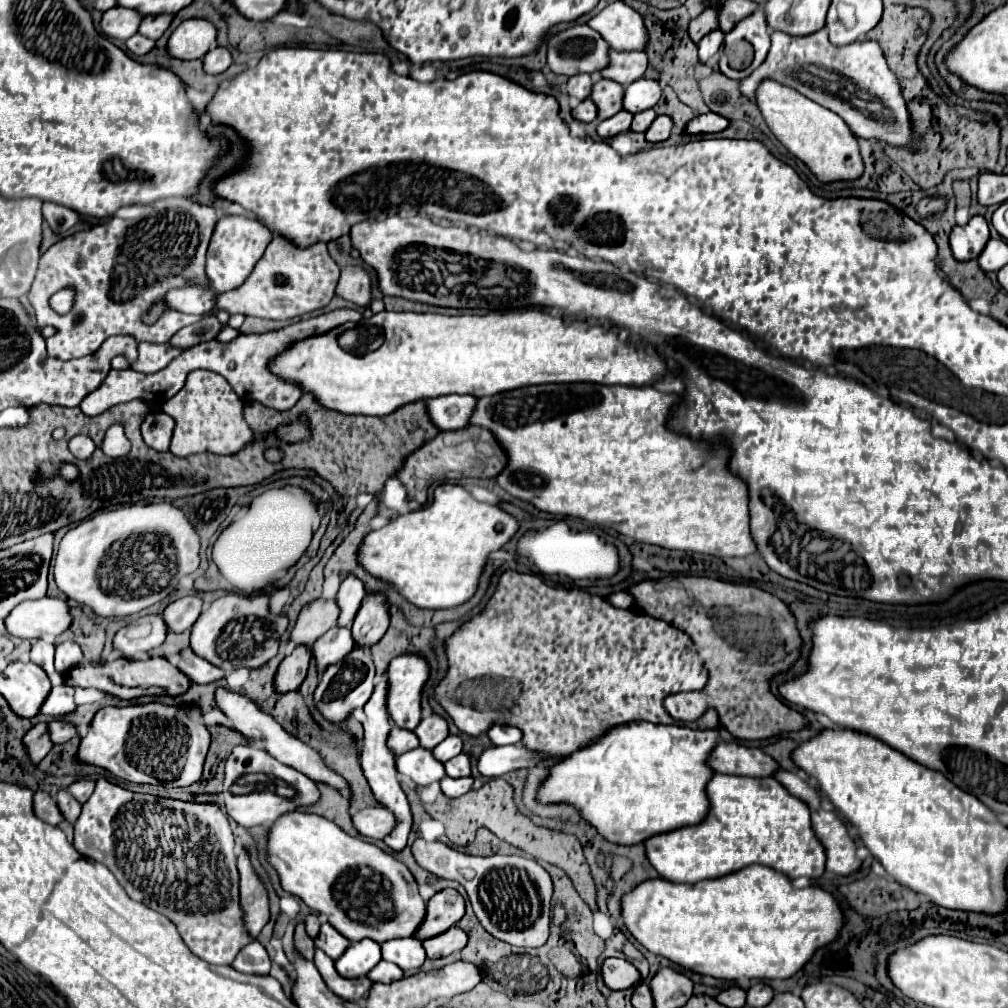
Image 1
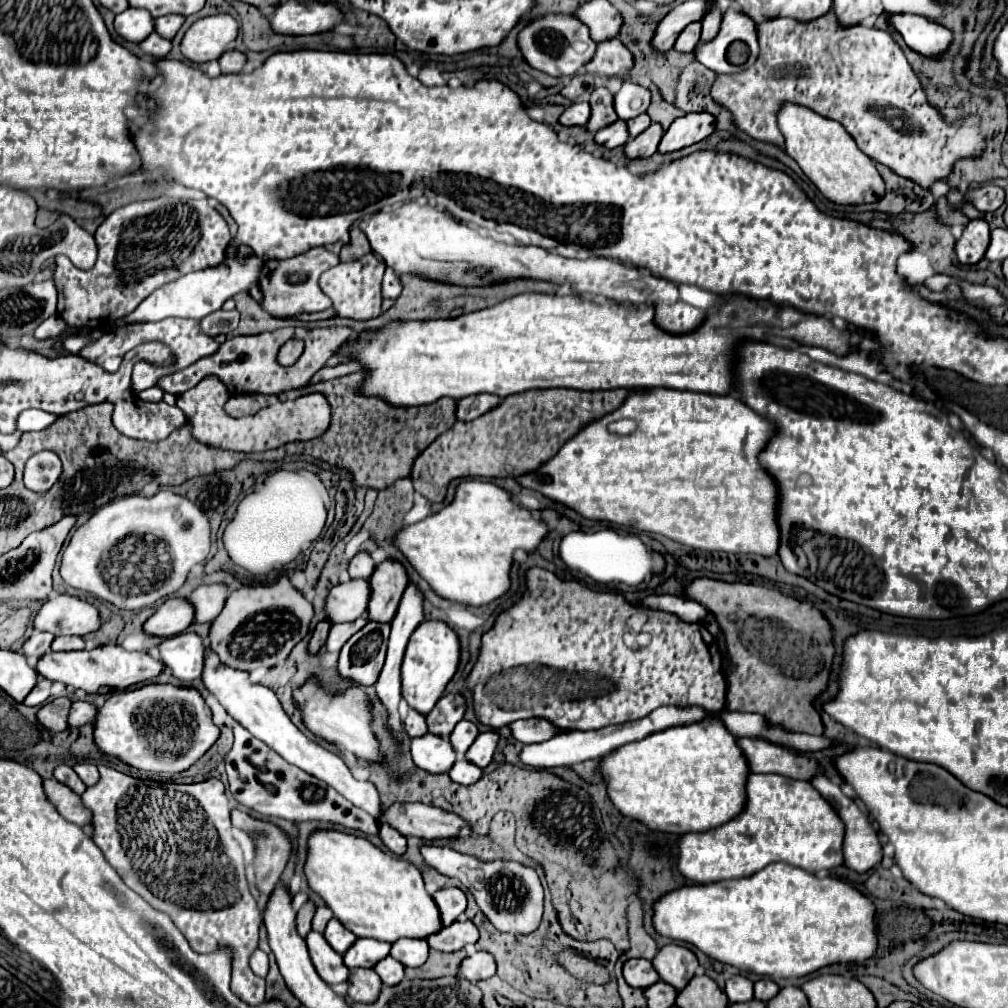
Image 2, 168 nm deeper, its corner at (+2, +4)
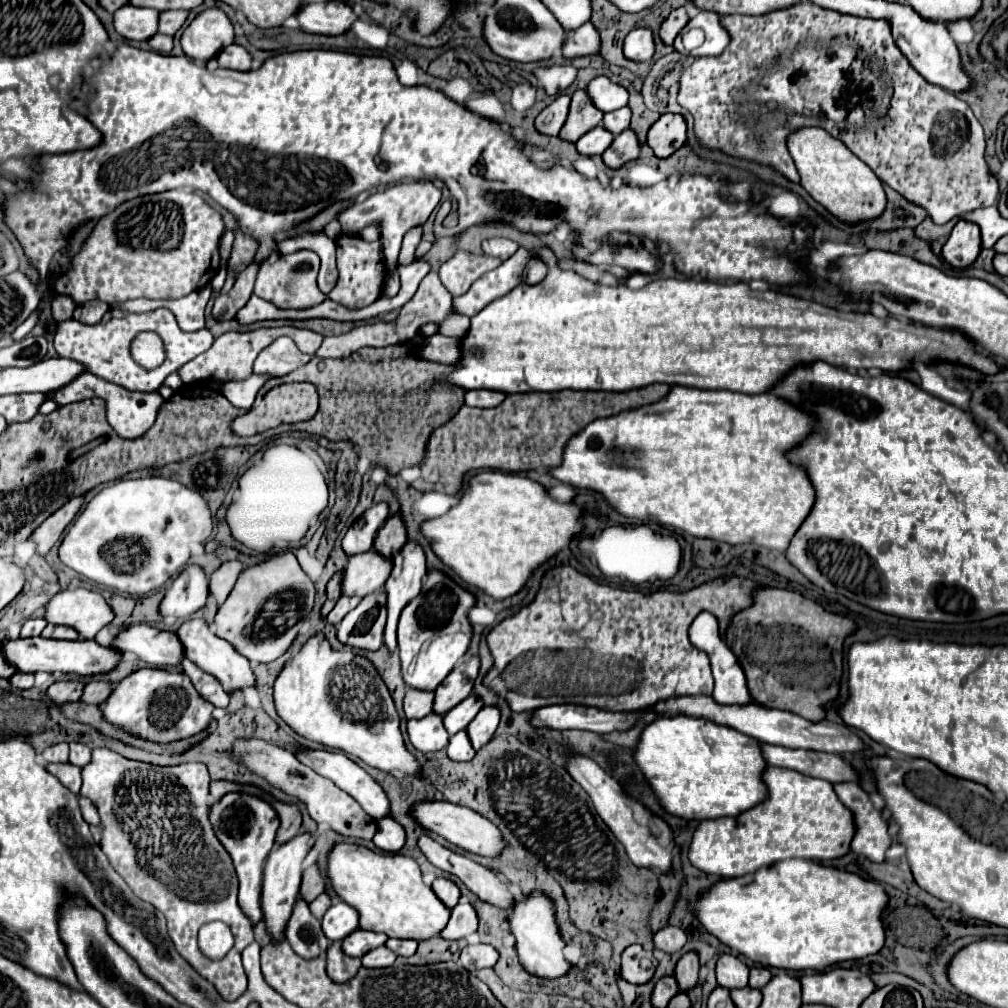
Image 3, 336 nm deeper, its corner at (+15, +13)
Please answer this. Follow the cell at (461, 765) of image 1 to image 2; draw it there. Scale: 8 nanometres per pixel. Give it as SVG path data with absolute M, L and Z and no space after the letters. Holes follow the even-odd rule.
M494 730L478 734L474 744L466 752L466 758L470 758L470 762L474 762L476 766L486 768L492 762L492 756L494 756L494 750L498 746L498 740L500 740L500 736Z

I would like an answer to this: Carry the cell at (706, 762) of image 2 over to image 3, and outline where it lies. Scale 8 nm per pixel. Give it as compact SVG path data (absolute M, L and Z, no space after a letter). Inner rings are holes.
M659 717L643 727L641 737L633 747L633 759L643 773L643 779L651 785L659 805L669 815L703 821L717 819L723 815L739 815L765 799L765 785L761 781L765 761L759 749L761 743L751 737L745 737L743 733L739 735L735 733L735 729L729 727L721 727L693 717Z

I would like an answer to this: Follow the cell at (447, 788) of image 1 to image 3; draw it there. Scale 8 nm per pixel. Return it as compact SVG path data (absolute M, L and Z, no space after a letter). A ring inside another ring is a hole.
M465 731L453 735L449 739L449 745L447 745L445 751L447 751L447 757L451 761L457 761L457 763L467 763L467 761L471 761L475 757L475 751L473 751L473 747L471 747L469 737L467 737Z

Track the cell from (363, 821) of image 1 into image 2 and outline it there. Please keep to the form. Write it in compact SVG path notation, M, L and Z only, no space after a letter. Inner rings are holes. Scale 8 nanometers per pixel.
M396 802L388 810L382 810L378 822L394 826L404 836L418 836L424 840L460 838L460 832L470 828L470 822L466 822L462 816L442 808L424 806L422 802Z

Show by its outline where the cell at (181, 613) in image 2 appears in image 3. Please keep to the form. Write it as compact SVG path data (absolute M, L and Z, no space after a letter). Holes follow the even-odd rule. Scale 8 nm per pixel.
M189 565L179 573L179 577L167 587L165 597L159 603L159 613L161 617L189 617L197 609L201 609L207 603L209 595L209 585L207 585L207 575L201 571L197 565ZM181 583L179 591L171 591Z

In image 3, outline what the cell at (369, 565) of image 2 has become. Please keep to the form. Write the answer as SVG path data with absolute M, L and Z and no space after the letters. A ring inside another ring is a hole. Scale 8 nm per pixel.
M379 503L379 505L373 505L371 509L367 509L345 533L345 537L341 541L343 551L349 557L359 555L359 553L367 553L373 547L373 535L383 525L385 517L387 517L385 503Z

